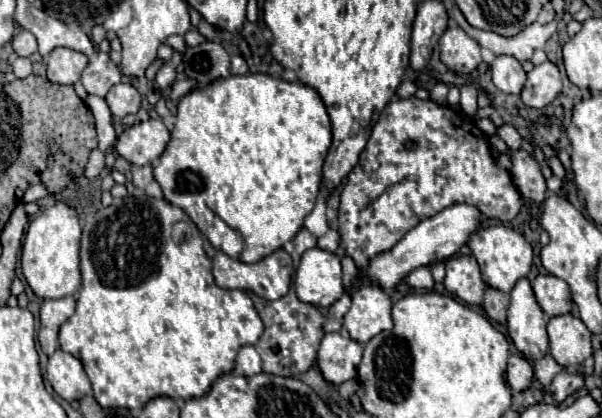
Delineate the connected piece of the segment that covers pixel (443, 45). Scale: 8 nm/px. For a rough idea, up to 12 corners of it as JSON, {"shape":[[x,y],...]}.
{"shape":[[460,27],[440,37],[440,61],[460,75],[480,63],[480,45]]}

